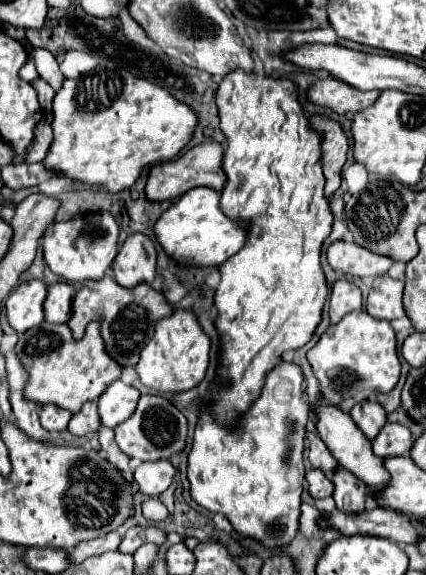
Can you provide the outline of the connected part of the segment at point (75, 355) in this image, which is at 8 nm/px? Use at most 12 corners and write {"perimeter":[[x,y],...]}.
{"perimeter":[[100,321],[18,337],[26,399],[78,413],[120,379]]}

